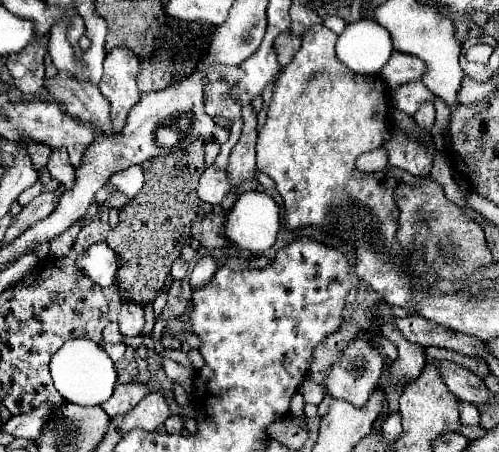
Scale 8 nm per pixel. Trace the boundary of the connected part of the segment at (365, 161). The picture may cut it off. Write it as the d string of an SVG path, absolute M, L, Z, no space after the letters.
M376 148L374 152L368 152L368 154L362 154L358 160L356 160L356 168L362 170L362 172L376 172L376 170L382 170L388 166L388 156L382 148Z

